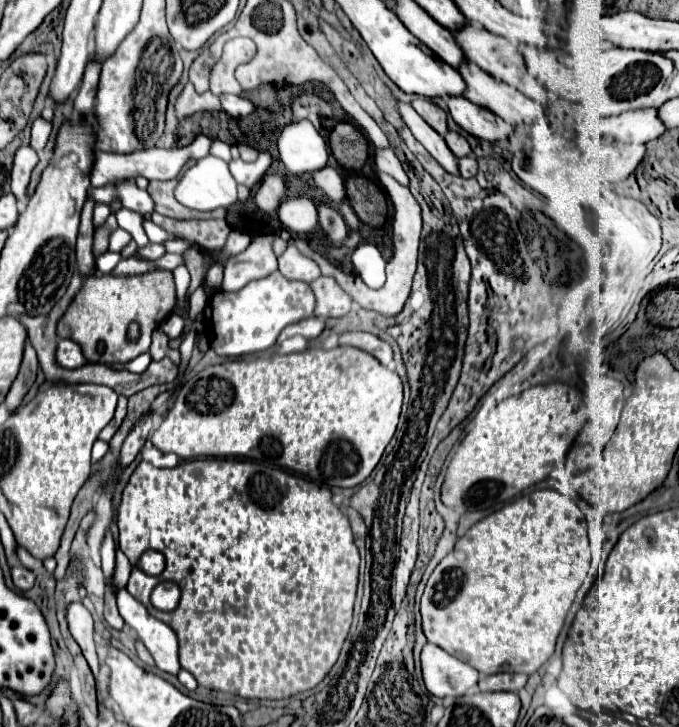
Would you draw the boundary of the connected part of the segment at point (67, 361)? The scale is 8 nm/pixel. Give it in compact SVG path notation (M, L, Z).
M60 340L58 348L56 348L56 364L62 366L62 368L74 370L74 368L80 368L80 366L88 364L88 360L84 358L84 354L82 354L82 350L76 342Z

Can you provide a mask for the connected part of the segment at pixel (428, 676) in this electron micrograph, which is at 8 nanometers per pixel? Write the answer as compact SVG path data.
M426 644L422 650L422 674L430 694L438 698L462 696L478 684L478 672L458 658L450 656L436 644Z

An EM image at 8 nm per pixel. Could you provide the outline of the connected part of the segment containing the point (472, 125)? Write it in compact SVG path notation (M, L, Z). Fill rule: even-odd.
M464 96L460 98L446 98L448 108L450 108L450 116L470 134L484 138L484 140L504 140L510 136L512 126L508 122L504 122L500 116L490 114L488 108L476 106L472 102L468 102Z

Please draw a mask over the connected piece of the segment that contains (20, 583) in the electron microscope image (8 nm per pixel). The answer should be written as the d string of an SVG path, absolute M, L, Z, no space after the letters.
M20 564L12 566L12 580L14 580L14 586L18 590L22 590L22 592L26 592L26 590L30 590L34 586L34 574L32 574L32 570L28 570L28 568L20 566Z

